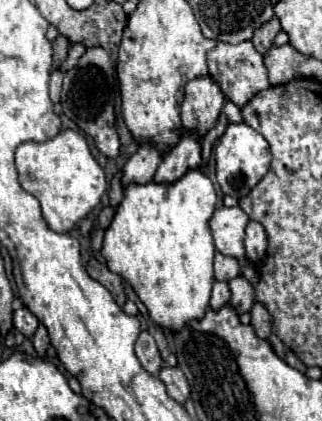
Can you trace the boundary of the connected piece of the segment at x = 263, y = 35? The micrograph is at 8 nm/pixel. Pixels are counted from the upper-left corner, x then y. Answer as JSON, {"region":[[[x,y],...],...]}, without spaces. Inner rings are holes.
{"region":[[[273,17],[273,19],[269,19],[265,25],[261,25],[261,29],[257,29],[257,33],[253,33],[253,45],[255,45],[255,49],[261,53],[261,55],[265,55],[267,53],[267,49],[273,45],[273,39],[275,39],[275,35],[281,31],[281,25],[279,25],[279,21],[277,21],[277,17]]]}

